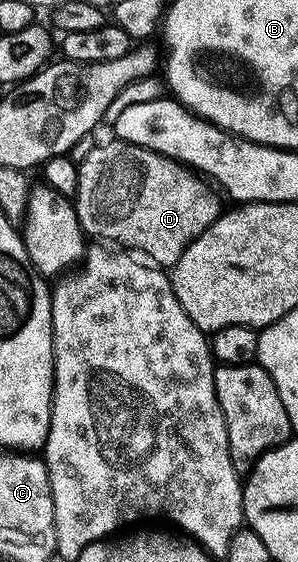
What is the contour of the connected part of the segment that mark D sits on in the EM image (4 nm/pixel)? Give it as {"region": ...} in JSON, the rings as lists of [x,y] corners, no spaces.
{"region":[[[117,138],[111,141],[111,144],[102,144],[92,149],[78,168],[76,207],[82,231],[87,237],[94,239],[95,236],[98,239],[95,241],[133,250],[163,269],[173,269],[180,258],[184,258],[188,246],[199,240],[224,215],[223,197],[187,165],[170,160],[151,148],[132,146]]]}

